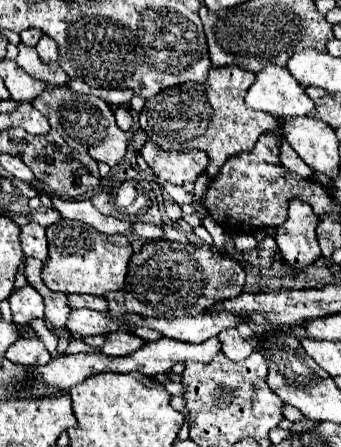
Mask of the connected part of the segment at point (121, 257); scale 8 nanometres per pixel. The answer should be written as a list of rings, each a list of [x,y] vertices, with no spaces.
[[[58,220],[46,228],[50,258],[42,268],[42,280],[54,292],[86,292],[104,296],[112,290],[122,290],[126,282],[126,272],[130,258],[134,254],[132,244],[122,234],[102,234],[92,226],[84,226],[74,220]]]

